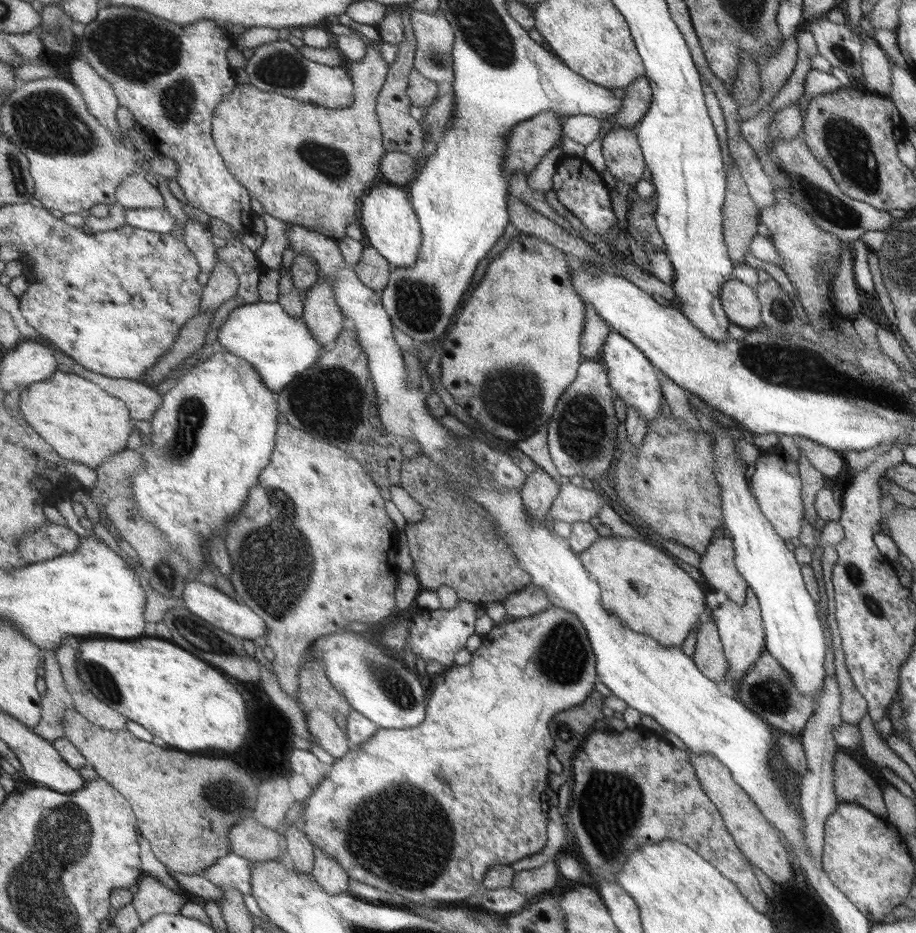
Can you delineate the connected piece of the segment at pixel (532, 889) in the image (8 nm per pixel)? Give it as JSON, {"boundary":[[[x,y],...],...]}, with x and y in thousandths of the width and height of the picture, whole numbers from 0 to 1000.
{"boundary":[[[607,923],[596,924],[590,930],[563,935],[558,952],[570,960],[591,961],[599,957],[611,941]]]}

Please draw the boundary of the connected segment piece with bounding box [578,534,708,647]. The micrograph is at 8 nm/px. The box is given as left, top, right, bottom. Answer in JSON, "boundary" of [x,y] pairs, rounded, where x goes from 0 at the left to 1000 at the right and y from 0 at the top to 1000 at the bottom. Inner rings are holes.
{"boundary":[[[666,572],[664,576],[655,576],[646,585],[631,594],[640,613],[656,627],[657,647],[666,657],[675,656],[679,668],[683,668],[690,676],[705,678],[714,683],[725,693],[743,693],[751,680],[755,680],[755,671],[764,667],[764,660],[771,652],[769,647],[769,635],[762,628],[758,620],[753,620],[745,609],[740,609],[729,595],[725,596],[716,585],[707,585],[707,581],[699,581],[691,576],[677,576]]]}

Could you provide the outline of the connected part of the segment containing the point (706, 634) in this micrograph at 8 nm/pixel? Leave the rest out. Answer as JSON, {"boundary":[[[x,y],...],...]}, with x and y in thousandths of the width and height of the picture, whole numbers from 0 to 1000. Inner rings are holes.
{"boundary":[[[776,662],[762,674],[757,707],[775,729],[786,731],[795,725],[795,707],[785,684],[784,672]]]}

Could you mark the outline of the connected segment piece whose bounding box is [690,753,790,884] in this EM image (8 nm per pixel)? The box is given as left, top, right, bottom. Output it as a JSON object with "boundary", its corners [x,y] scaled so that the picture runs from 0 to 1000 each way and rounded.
{"boundary":[[[769,807],[766,809],[755,808],[753,819],[758,821],[761,834],[765,838],[769,848],[773,851],[774,856],[778,857],[787,874],[791,876],[791,883],[795,885],[796,892],[800,895],[800,900],[809,913],[813,915],[816,922],[822,924],[846,947],[857,947],[858,943],[862,941],[860,913],[852,905],[852,898],[849,898],[847,890],[838,883],[836,875],[832,874],[823,857],[801,836],[797,824],[786,818],[775,807]]]}

